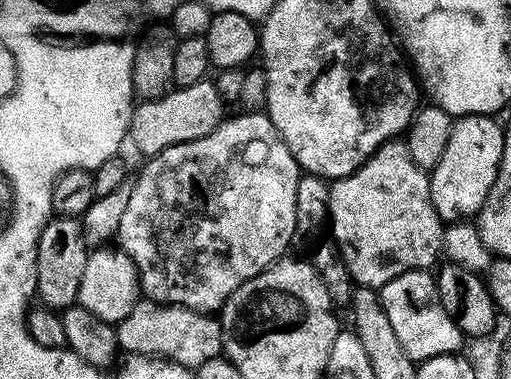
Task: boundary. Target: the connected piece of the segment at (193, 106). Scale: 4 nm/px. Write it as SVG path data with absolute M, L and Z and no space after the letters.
M203 79L194 85L176 87L170 94L157 99L145 99L135 104L132 112L132 124L128 127L130 143L133 143L144 157L153 157L198 137L206 137L226 118L226 101L220 96L215 82Z

